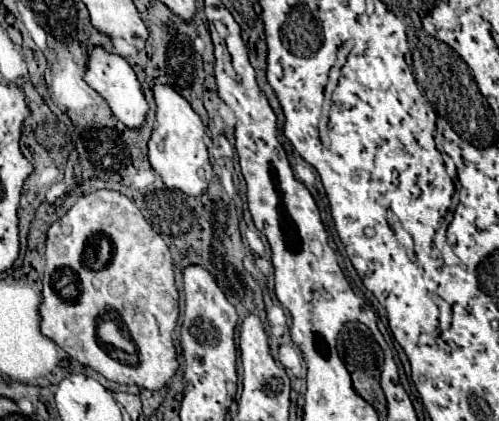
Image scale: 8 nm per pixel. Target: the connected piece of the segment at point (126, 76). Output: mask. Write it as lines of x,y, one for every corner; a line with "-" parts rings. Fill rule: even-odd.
94,47
88,55
86,81
90,83
92,89
96,89
106,99
106,103
110,105
116,119
122,121
128,129
140,129
144,125
146,113
148,113
148,103
144,99
140,81
136,79
132,67
120,55
112,55
112,53
106,53
102,47

